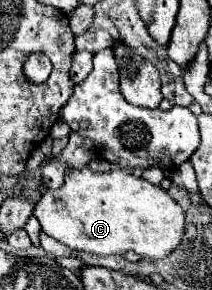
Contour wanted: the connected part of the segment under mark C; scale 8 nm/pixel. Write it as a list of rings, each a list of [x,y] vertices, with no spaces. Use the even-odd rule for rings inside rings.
[[[66,167],[64,171],[64,183],[62,187],[58,189],[46,189],[42,193],[42,197],[38,199],[38,203],[34,205],[34,217],[40,221],[40,227],[46,235],[54,237],[56,241],[68,245],[70,249],[76,249],[76,251],[86,251],[86,253],[94,253],[94,255],[124,255],[126,251],[134,251],[138,253],[140,257],[148,257],[148,259],[158,259],[158,257],[166,257],[170,251],[174,251],[178,245],[180,245],[180,239],[184,235],[184,211],[182,207],[162,189],[162,187],[156,187],[152,183],[148,183],[146,179],[142,177],[136,177],[134,173],[128,173],[126,169],[112,169],[108,173],[94,173],[90,171],[88,167],[84,169],[74,169],[74,167]]]

